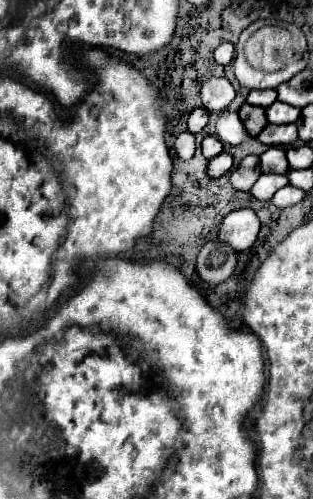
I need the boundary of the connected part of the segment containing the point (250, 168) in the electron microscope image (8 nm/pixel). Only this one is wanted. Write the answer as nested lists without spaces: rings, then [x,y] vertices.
[[[247,155],[231,173],[231,185],[237,191],[249,191],[255,181],[259,179],[261,171],[259,171],[259,157],[257,155]]]

